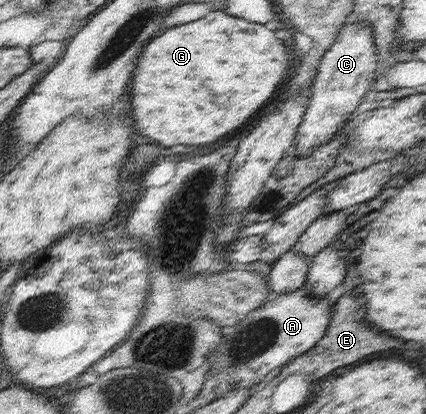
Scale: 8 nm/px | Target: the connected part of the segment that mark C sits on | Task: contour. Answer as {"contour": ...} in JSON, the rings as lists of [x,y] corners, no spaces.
{"contour":[[[348,21],[342,26],[334,43],[322,56],[311,84],[309,104],[298,126],[298,136],[291,147],[292,155],[302,160],[343,131],[346,119],[352,117],[355,109],[366,98],[366,92],[376,83],[377,76],[374,73],[379,58],[376,49],[373,25]]]}

